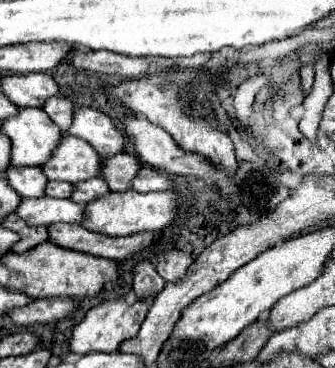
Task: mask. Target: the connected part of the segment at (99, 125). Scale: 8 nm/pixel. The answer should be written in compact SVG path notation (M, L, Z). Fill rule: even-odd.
M77 107L73 125L69 129L69 135L85 139L89 145L97 149L97 153L105 157L113 157L117 153L125 151L127 137L125 133L109 119L105 113L91 109L91 107Z

